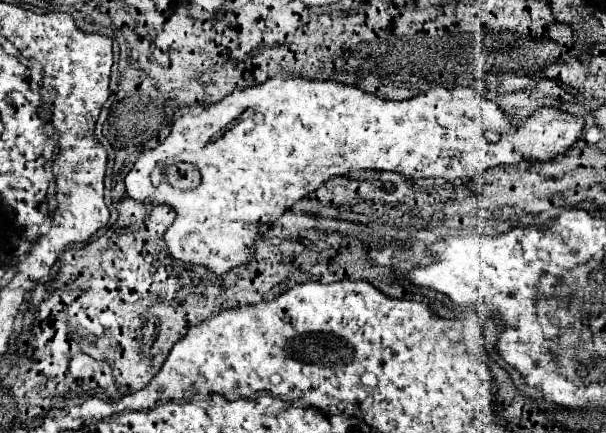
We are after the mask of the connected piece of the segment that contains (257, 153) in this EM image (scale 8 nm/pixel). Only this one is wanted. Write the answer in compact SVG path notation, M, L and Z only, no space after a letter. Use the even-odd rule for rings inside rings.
M276 75L274 79L268 79L266 83L262 85L256 85L256 87L250 87L250 89L244 89L244 91L234 91L232 95L224 97L220 103L214 103L214 105L192 105L192 107L184 107L180 111L176 111L174 115L174 123L172 123L172 131L170 135L162 141L162 145L154 147L154 149L146 149L140 153L138 161L134 163L132 171L126 175L126 193L128 197L136 199L136 201L156 201L158 205L166 203L170 205L174 211L176 211L176 221L172 223L172 229L166 231L164 235L164 241L168 245L168 251L172 257L180 259L180 261L188 261L188 263L196 263L196 265L204 265L208 269L212 269L216 275L222 275L238 265L244 265L248 263L248 257L250 257L250 251L252 251L252 245L256 241L256 235L262 231L264 225L270 225L272 219L280 217L286 209L290 209L298 199L302 199L304 195L308 195L310 191L318 189L324 181L328 181L330 177L334 175L348 175L352 171L360 171L360 169L382 169L382 171L398 171L402 173L404 177L442 177L442 179L456 179L456 177L478 177L480 173L484 173L488 167L494 167L494 165L514 165L522 159L532 159L532 161L552 161L560 155L564 155L566 151L572 149L572 145L582 139L582 119L578 117L572 117L568 113L562 113L560 109L554 109L554 107L542 107L538 109L530 119L526 119L524 123L520 125L510 125L508 117L498 109L496 103L484 99L478 89L474 87L458 87L458 89L444 89L444 87L434 87L430 91L426 91L426 95L418 95L410 101L384 101L384 99L378 99L370 93L364 93L356 87L346 87L346 85L340 85L340 83L334 83L334 81L308 81L308 79L300 79L300 77L282 77L282 75ZM488 129L496 129L502 133L500 141L498 143L492 143L486 139L486 131ZM178 161L188 161L192 165L196 165L200 169L200 175L202 175L202 183L192 189L192 191L178 191L174 189L168 181L166 181L166 167L178 163Z

